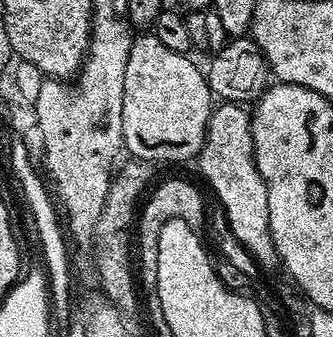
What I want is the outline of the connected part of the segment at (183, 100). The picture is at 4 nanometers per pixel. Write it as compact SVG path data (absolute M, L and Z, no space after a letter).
M143 31L132 40L129 47L129 67L125 67L125 99L123 100L123 144L126 152L131 157L140 157L141 159L149 159L156 163L162 161L187 161L198 158L199 153L203 149L205 143L205 135L207 134L207 124L211 118L211 110L213 108L213 94L207 85L207 74L202 68L200 70L191 62L192 58L186 53L178 53L177 51L169 51L169 47L165 47L165 43L161 43L161 39L157 39L154 32Z

